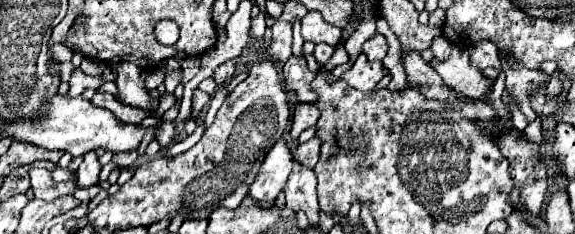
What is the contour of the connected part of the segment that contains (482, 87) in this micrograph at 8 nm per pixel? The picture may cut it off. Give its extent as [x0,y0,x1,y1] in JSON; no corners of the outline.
[432,46,492,98]

